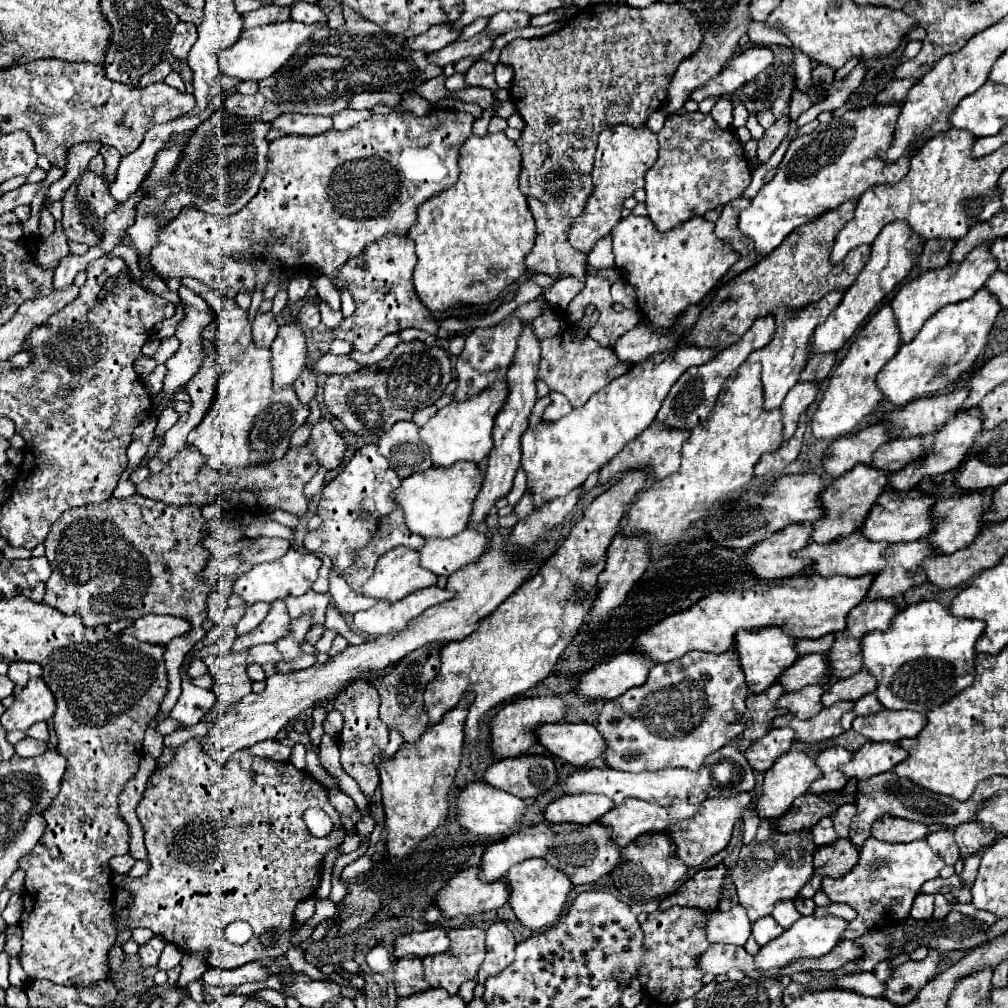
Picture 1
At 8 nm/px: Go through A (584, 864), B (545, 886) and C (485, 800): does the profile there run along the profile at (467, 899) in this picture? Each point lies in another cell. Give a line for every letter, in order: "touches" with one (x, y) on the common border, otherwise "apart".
A: touches (486, 881)
B: touches (509, 889)
C: apart

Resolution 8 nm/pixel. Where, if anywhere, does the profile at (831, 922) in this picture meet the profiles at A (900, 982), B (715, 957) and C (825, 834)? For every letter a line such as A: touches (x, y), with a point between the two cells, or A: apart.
A: apart
B: touches (757, 969)
C: apart

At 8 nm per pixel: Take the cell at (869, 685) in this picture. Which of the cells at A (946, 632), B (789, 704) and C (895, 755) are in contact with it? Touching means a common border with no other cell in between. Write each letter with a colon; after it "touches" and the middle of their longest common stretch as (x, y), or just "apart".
A: touches (873, 678)
B: touches (821, 697)
C: apart

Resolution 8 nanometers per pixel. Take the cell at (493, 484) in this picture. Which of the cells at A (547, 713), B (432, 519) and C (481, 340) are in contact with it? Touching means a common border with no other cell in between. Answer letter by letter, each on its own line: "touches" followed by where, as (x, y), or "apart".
A: apart
B: touches (473, 502)
C: touches (515, 351)

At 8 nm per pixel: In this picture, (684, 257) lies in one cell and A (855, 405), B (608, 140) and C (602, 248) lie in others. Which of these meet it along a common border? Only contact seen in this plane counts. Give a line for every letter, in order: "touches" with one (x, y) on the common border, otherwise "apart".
A: apart
B: touches (615, 225)
C: touches (612, 250)

